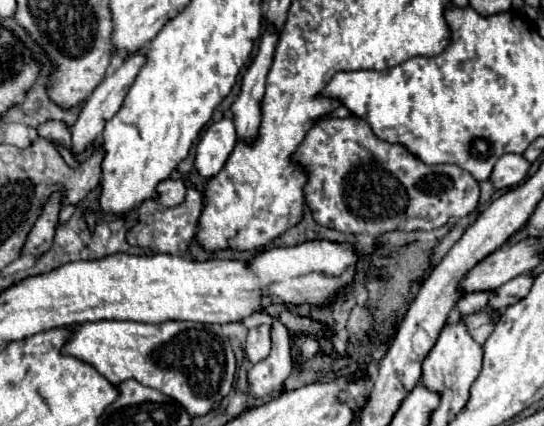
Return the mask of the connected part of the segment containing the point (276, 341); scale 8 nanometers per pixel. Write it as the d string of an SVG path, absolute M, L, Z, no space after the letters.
M269 303L269 305L261 307L259 311L273 319L273 323L271 323L273 349L271 349L267 359L263 359L251 367L251 371L249 371L249 393L259 397L259 399L265 399L283 387L283 381L291 375L293 365L291 365L289 331L279 321L285 307L279 303Z

